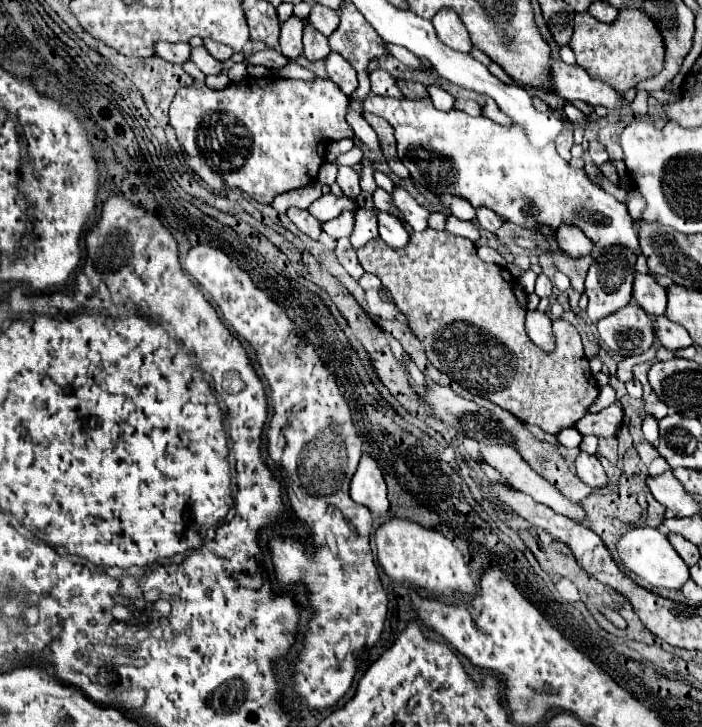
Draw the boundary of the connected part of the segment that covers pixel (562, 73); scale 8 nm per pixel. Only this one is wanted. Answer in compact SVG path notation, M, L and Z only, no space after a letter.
M553 59L553 91L567 101L583 99L589 105L603 105L609 111L621 109L621 93L607 83L591 79L579 65L567 65L561 59Z

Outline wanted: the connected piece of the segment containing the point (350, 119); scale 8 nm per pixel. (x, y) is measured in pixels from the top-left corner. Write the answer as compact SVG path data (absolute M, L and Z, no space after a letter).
M347 109L347 123L353 127L353 131L355 131L355 137L363 143L363 145L367 145L369 149L373 149L373 151L379 151L379 141L377 141L377 137L375 137L375 131L371 129L371 125L361 117L361 113L357 113L355 109Z

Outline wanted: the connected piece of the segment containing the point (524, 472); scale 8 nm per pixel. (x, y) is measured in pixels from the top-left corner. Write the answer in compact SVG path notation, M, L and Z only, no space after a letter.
M481 445L481 453L483 453L485 461L487 461L491 467L495 467L497 471L501 471L501 475L507 477L507 479L513 483L513 487L515 487L517 491L531 495L535 501L539 501L539 503L543 503L543 505L547 505L547 507L551 507L555 513L561 513L561 515L565 515L565 517L569 517L569 519L573 519L573 521L579 521L579 523L585 523L585 521L587 521L587 513L585 513L585 509L581 507L581 503L575 503L575 501L567 499L553 483L549 483L545 477L541 477L537 471L533 471L533 469L523 461L523 457L515 451L515 447L505 447L505 445Z

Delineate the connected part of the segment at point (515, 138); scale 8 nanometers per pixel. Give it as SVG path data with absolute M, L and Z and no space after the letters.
M369 93L367 101L357 103L353 101L353 107L359 111L369 111L373 115L379 115L391 123L395 129L397 149L403 165L409 169L411 179L417 181L423 189L429 189L435 195L457 195L467 199L473 207L489 207L505 221L515 223L521 229L539 229L541 225L549 227L551 231L557 231L563 223L579 227L593 243L595 247L611 247L615 243L635 249L639 253L639 239L635 233L635 221L627 213L627 207L617 201L613 195L605 193L599 185L595 185L583 169L571 167L565 159L561 159L555 151L555 145L549 143L543 149L535 149L523 129L519 125L497 125L491 119L479 115L471 117L463 111L451 109L451 111L439 111L433 107L431 99L393 99L393 97L381 97L375 93Z

